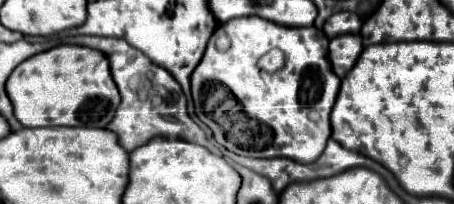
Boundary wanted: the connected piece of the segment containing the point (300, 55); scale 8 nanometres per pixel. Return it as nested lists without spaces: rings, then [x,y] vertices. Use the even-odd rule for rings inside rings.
[[[259,16],[235,18],[219,24],[207,44],[203,60],[191,76],[191,92],[195,102],[197,118],[213,130],[215,140],[229,152],[251,156],[251,158],[291,158],[301,164],[315,162],[331,136],[329,114],[339,92],[339,78],[329,68],[327,48],[329,38],[315,26],[309,28],[289,28],[279,26]],[[271,48],[281,48],[285,52],[285,68],[269,74],[257,68],[257,60]]]

